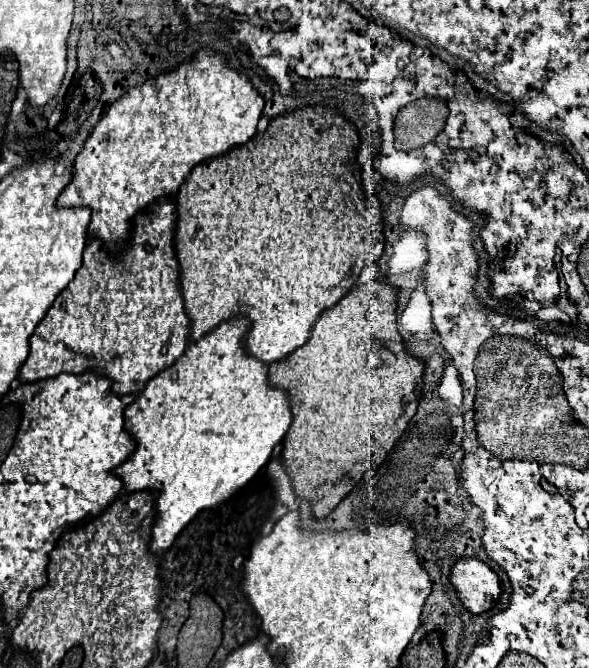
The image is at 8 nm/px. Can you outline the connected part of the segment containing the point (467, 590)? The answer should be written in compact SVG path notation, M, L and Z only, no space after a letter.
M475 558L459 560L453 566L451 584L459 592L461 604L473 614L491 610L503 592L499 576L485 562Z

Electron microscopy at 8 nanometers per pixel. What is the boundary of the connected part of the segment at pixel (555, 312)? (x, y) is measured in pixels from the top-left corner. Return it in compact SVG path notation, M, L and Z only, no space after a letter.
M543 307L535 314L535 317L545 321L546 324L562 322L570 325L572 323L571 318L558 307Z

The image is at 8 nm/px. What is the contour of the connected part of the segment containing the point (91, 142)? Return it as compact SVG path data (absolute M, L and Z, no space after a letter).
M199 48L191 62L129 88L117 102L109 106L107 114L99 120L83 144L83 150L77 154L73 164L73 180L59 196L57 206L89 206L93 210L89 238L93 234L101 236L101 240L105 240L105 248L115 252L121 248L121 244L125 244L125 236L129 236L129 220L139 210L153 204L153 198L175 196L185 176L201 160L207 160L207 156L219 156L221 152L229 152L229 148L251 140L257 132L263 106L263 96L253 88L245 74L229 68L225 54Z

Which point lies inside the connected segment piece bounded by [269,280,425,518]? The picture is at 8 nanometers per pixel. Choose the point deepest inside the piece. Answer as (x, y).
(353, 386)

